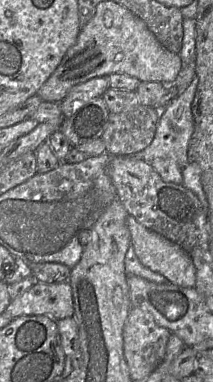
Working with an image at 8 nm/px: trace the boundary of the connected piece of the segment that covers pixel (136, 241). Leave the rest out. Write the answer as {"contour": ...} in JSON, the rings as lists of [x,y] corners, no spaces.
{"contour":[[[131,215],[127,217],[127,226],[131,246],[145,267],[160,273],[172,284],[185,288],[194,287],[195,267],[183,248],[149,230]]]}

